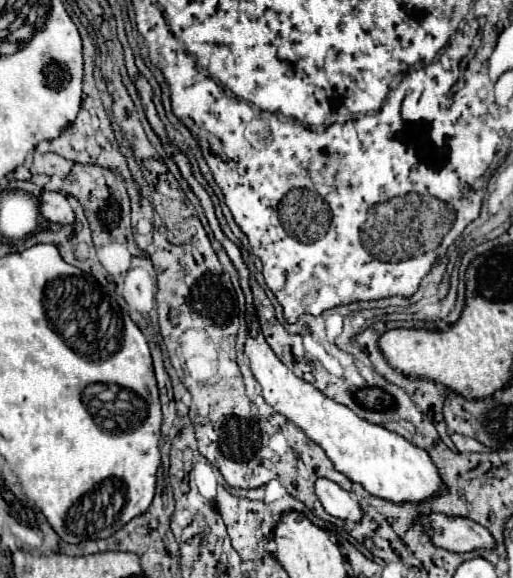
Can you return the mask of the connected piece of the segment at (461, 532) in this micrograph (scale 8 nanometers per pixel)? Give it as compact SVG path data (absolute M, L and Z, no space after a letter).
M427 514L427 516L421 516L421 526L435 546L441 546L451 552L495 548L495 540L489 534L489 530L469 518L449 518L445 514Z

